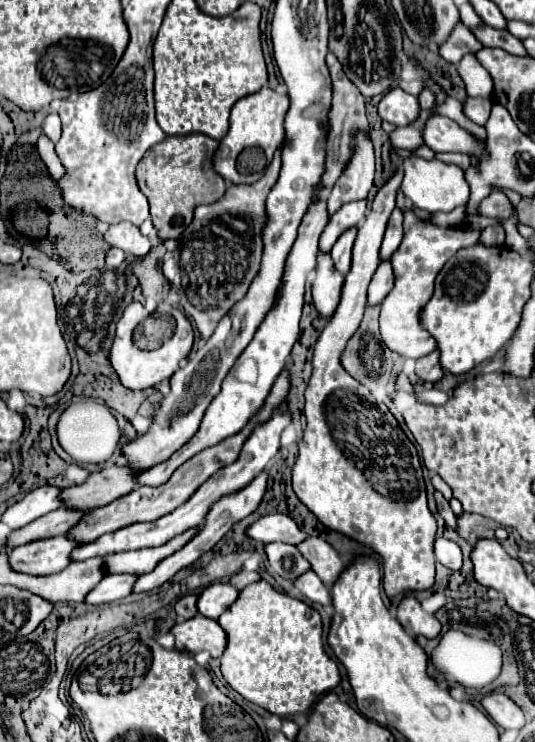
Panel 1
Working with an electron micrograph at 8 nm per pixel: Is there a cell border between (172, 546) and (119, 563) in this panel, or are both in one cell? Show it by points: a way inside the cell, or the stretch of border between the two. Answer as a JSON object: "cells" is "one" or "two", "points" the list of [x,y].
{"cells":"one","points":[[145,560]]}

